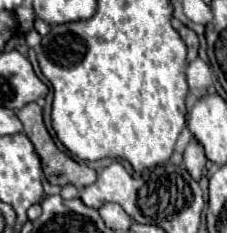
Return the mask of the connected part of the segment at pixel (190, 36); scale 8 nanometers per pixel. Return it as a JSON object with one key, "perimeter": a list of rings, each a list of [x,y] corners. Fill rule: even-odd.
{"perimeter":[[[181,25],[181,27],[179,27],[179,33],[181,33],[181,37],[185,39],[185,43],[187,43],[187,49],[189,49],[187,61],[193,61],[193,59],[197,57],[197,49],[199,49],[197,35],[195,35],[195,33],[193,33],[189,27],[185,27],[185,25]]]}

